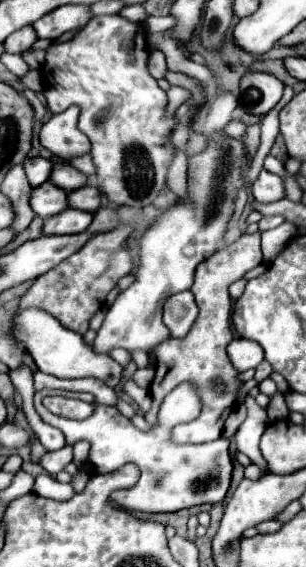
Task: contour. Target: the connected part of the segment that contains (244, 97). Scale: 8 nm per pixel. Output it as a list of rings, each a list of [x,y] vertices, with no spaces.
[[[249,70],[241,78],[241,94],[239,94],[239,104],[249,112],[263,116],[283,96],[283,84],[267,72],[253,72]]]

